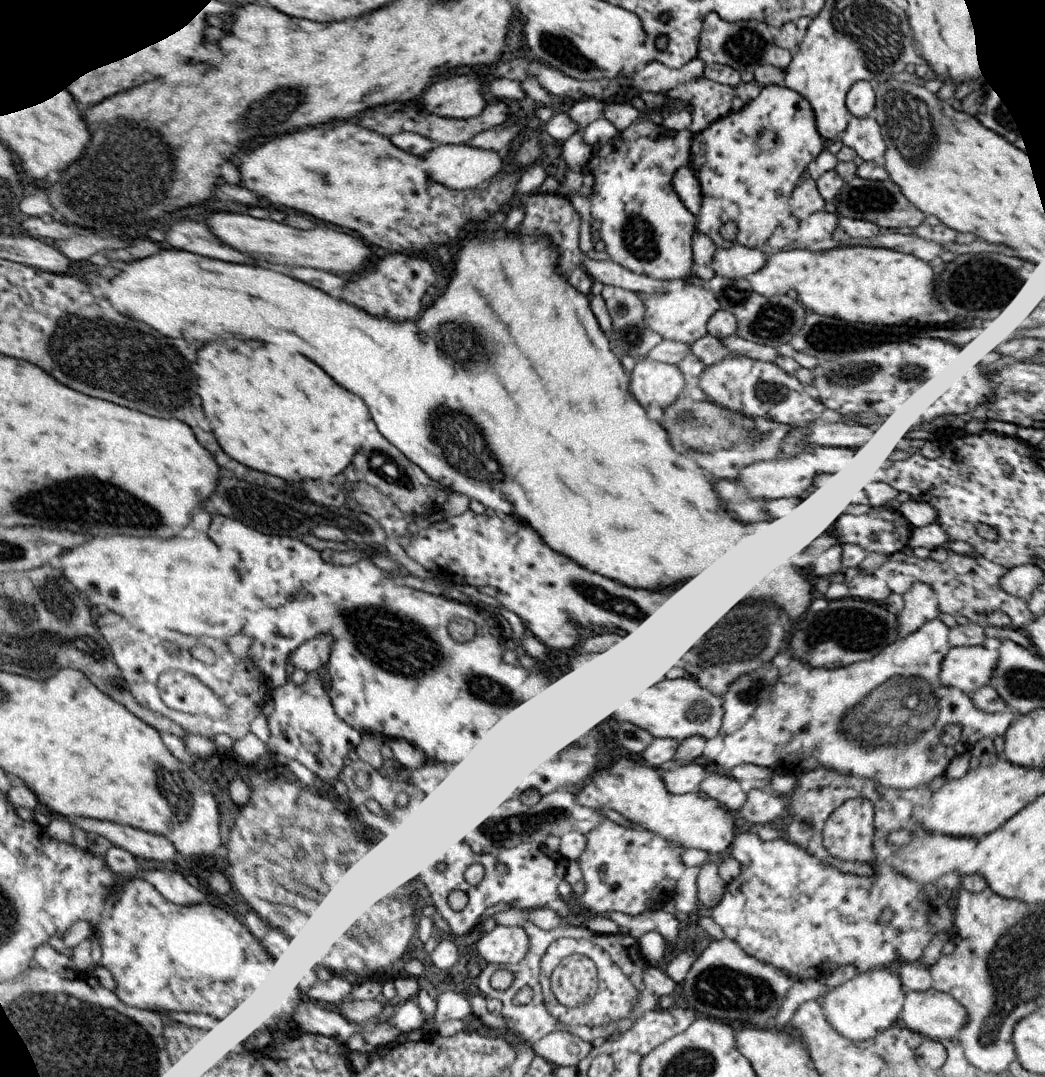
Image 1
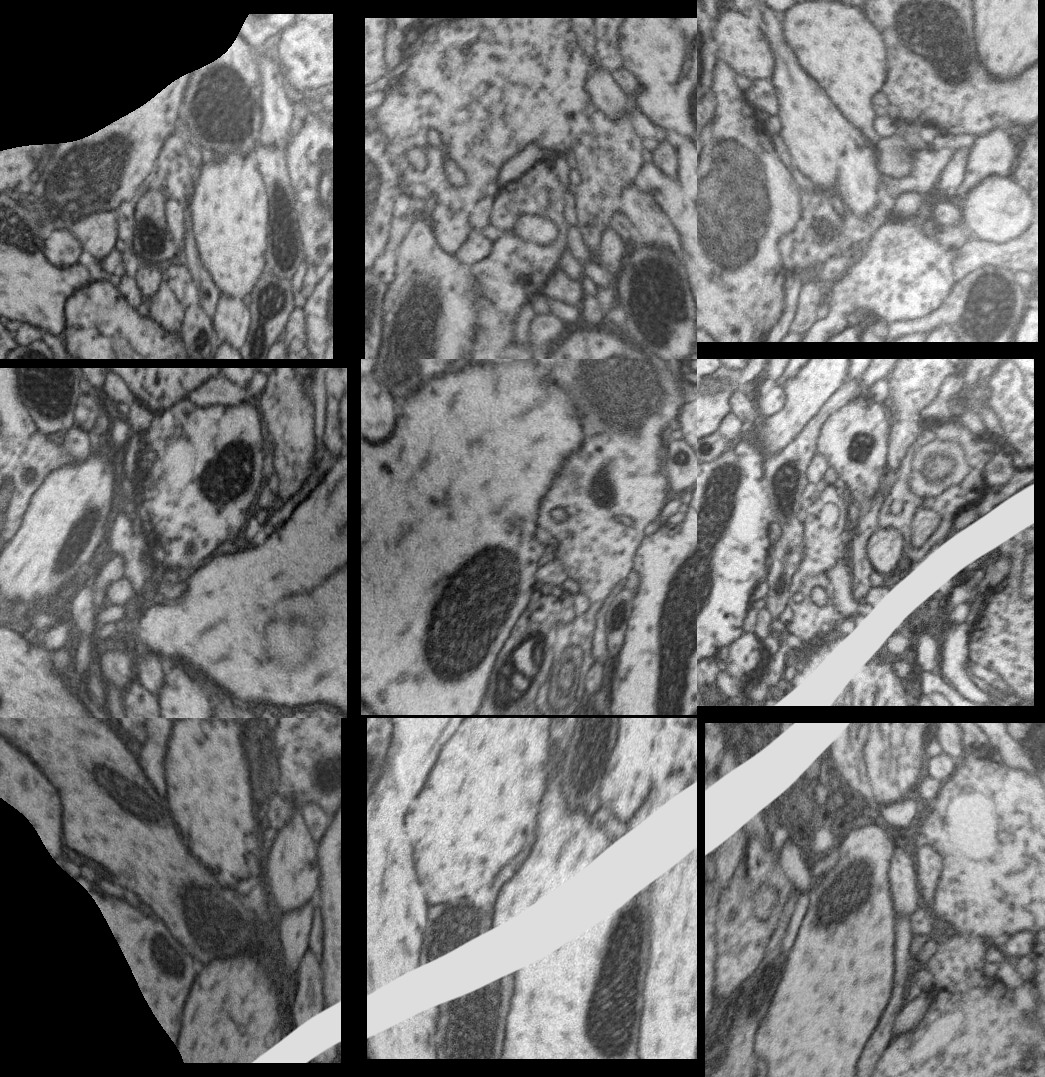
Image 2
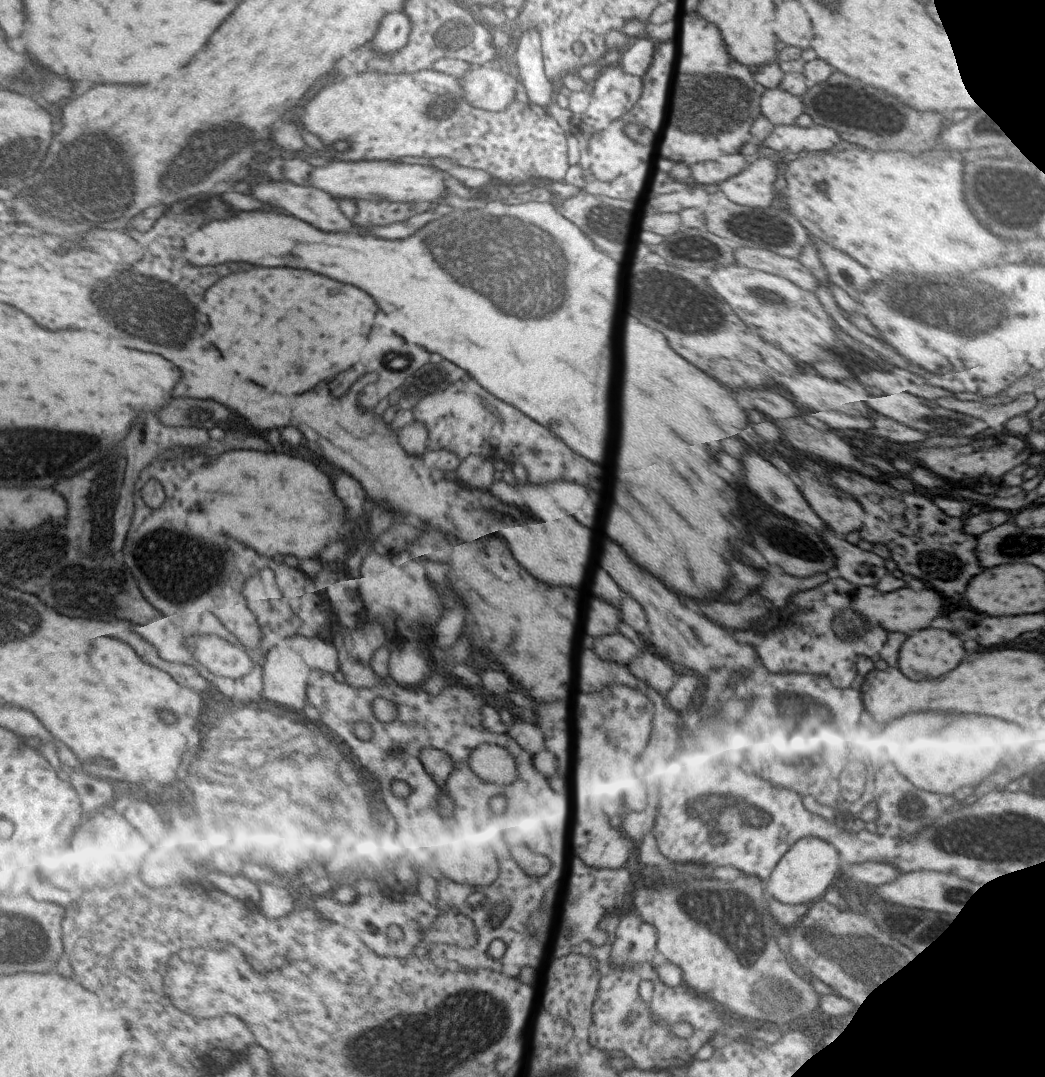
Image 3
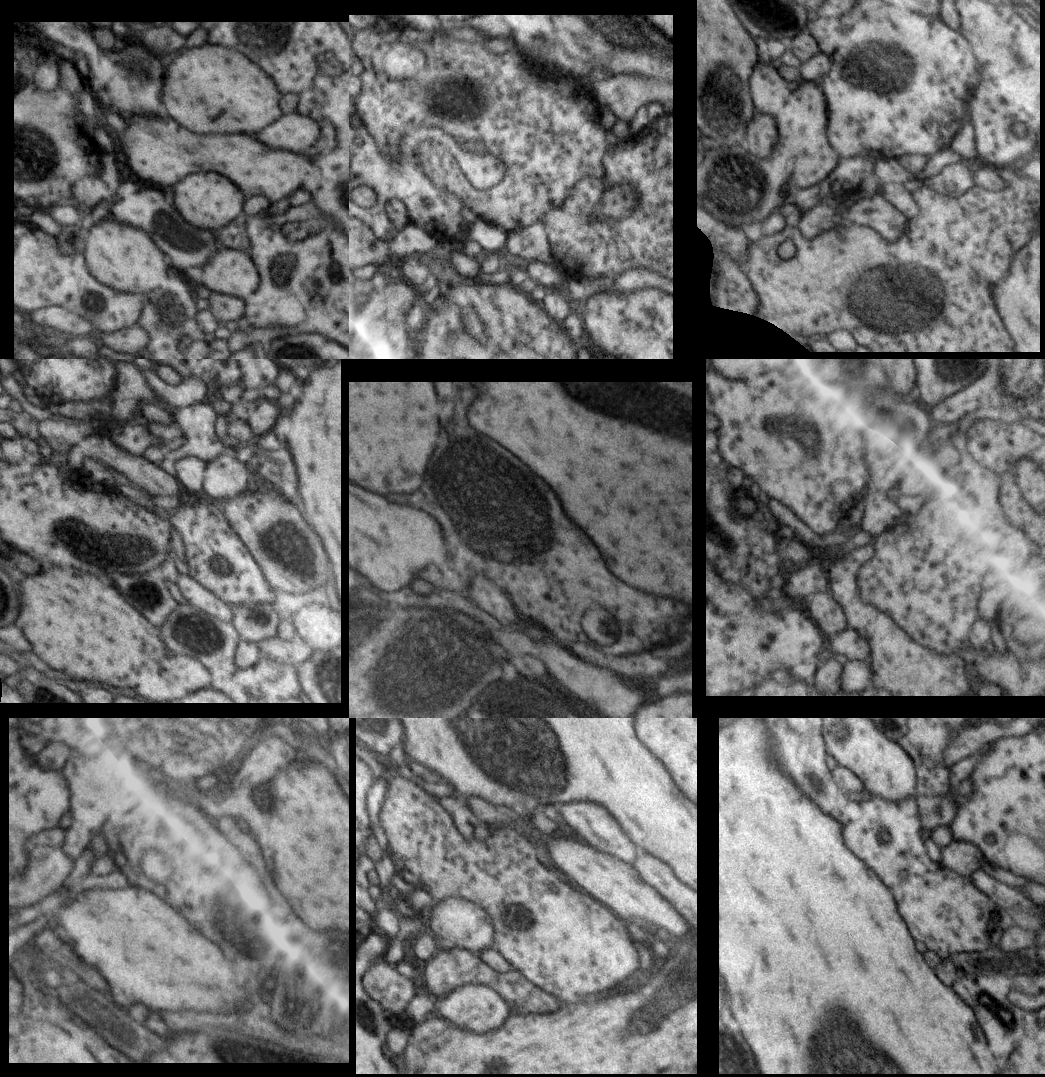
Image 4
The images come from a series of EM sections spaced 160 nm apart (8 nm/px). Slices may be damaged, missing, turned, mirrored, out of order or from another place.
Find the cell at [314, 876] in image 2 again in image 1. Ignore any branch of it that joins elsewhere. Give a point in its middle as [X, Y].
[263, 240]

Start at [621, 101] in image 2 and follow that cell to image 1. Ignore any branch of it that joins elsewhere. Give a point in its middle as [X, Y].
[1021, 578]

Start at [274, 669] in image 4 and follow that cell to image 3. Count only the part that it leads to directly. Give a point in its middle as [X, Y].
[673, 202]

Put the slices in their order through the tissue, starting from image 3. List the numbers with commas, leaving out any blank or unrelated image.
3, 4, 1, 2

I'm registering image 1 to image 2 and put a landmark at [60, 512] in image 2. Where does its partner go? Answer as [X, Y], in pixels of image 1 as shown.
[627, 47]

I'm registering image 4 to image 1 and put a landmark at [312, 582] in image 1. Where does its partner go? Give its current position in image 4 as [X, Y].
[53, 919]

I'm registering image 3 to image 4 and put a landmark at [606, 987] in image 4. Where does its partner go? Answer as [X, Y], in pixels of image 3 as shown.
[300, 91]

